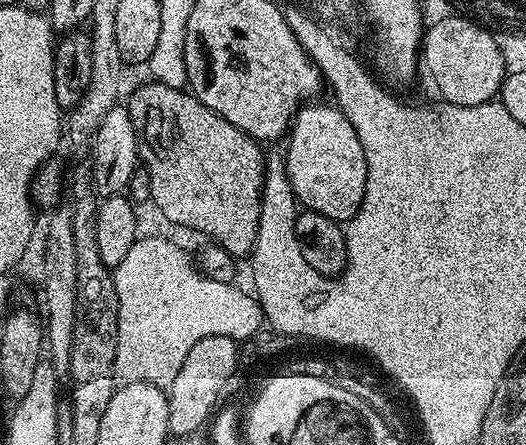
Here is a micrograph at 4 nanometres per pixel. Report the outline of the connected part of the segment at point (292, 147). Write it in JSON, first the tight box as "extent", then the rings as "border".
{"extent":[284,103,368,223],"border":[[[332,103],[316,104],[305,105],[297,113],[290,130],[288,158],[284,161],[288,168],[286,180],[292,187],[293,197],[304,209],[313,209],[318,215],[326,215],[326,219],[345,223],[358,212],[363,202],[368,160],[344,110]]]}

